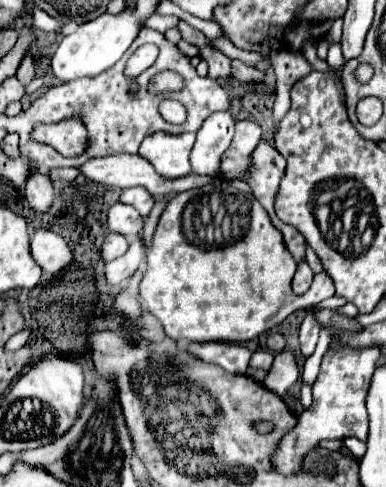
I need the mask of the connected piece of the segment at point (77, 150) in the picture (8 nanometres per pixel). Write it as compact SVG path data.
M69 117L69 121L53 125L37 125L37 129L33 129L33 141L43 141L65 157L77 157L89 147L87 129L81 117Z

